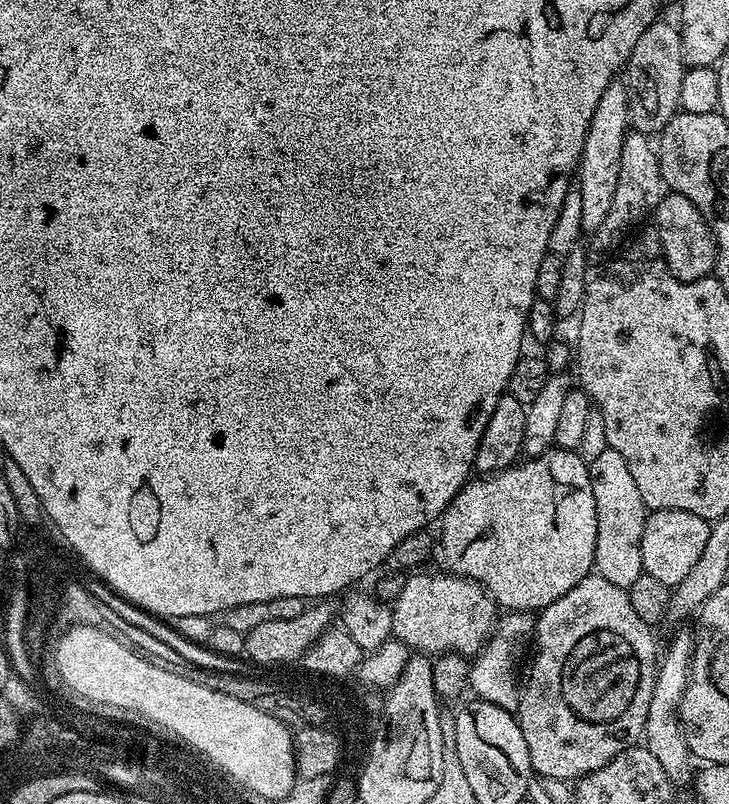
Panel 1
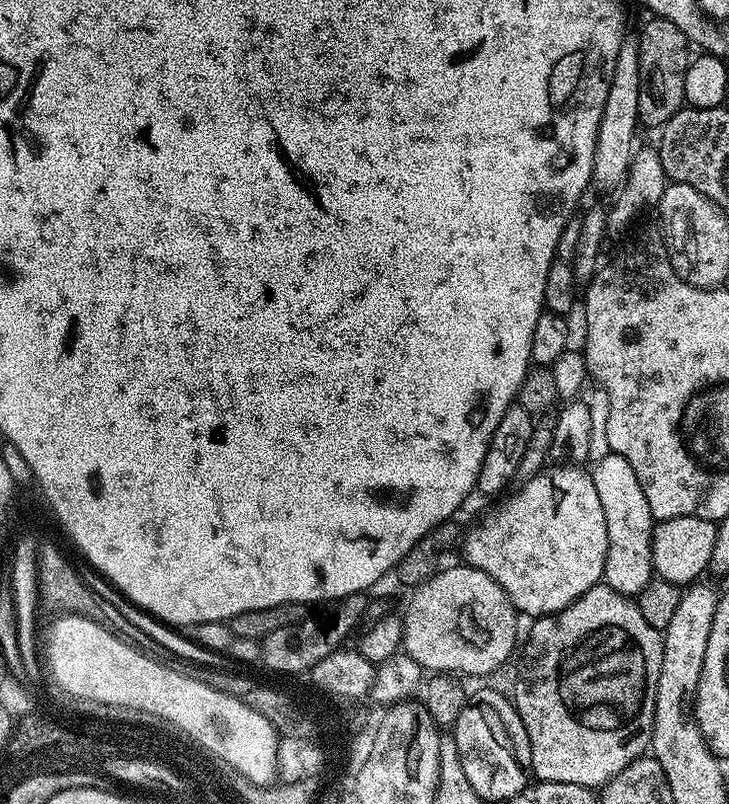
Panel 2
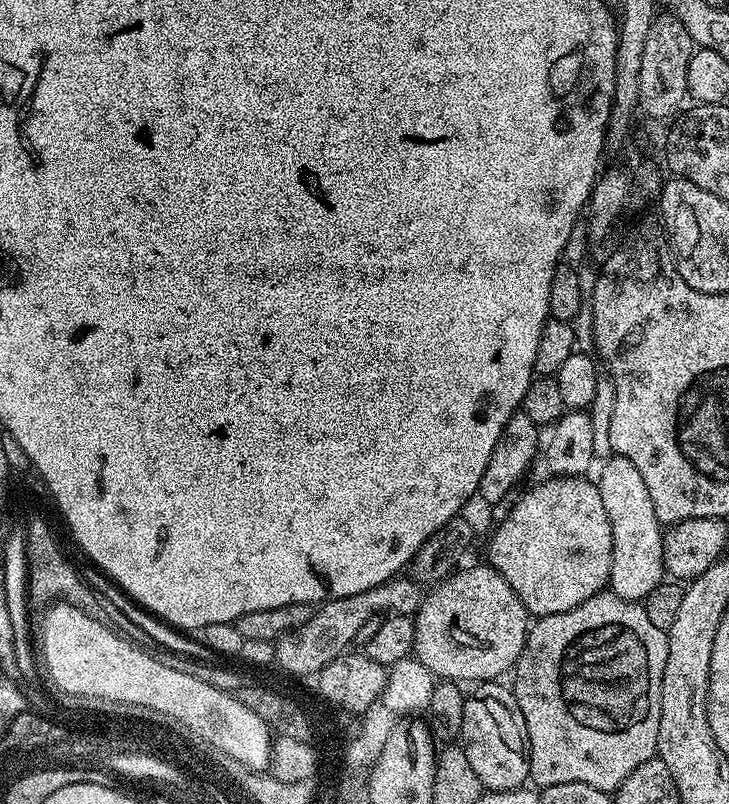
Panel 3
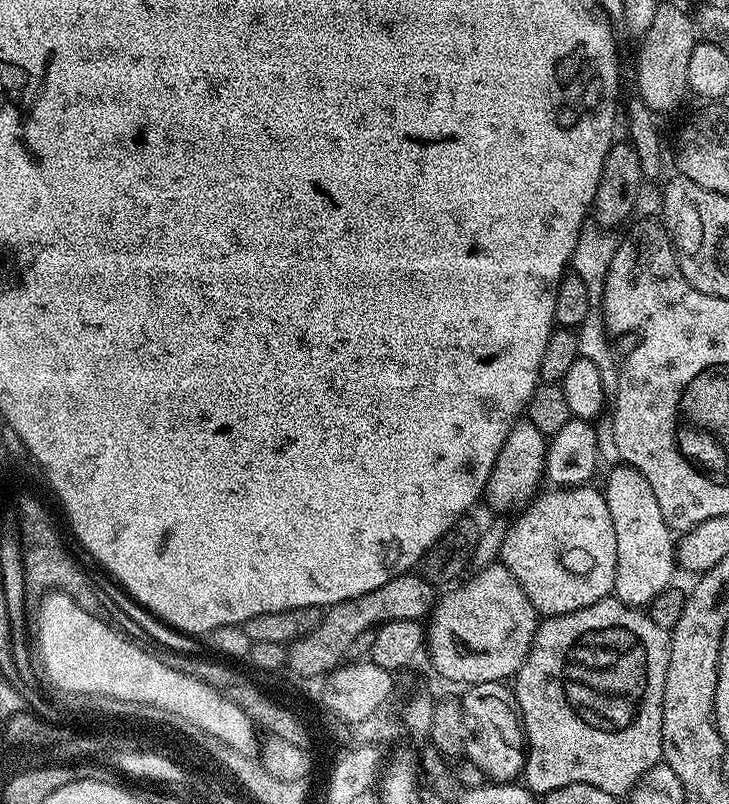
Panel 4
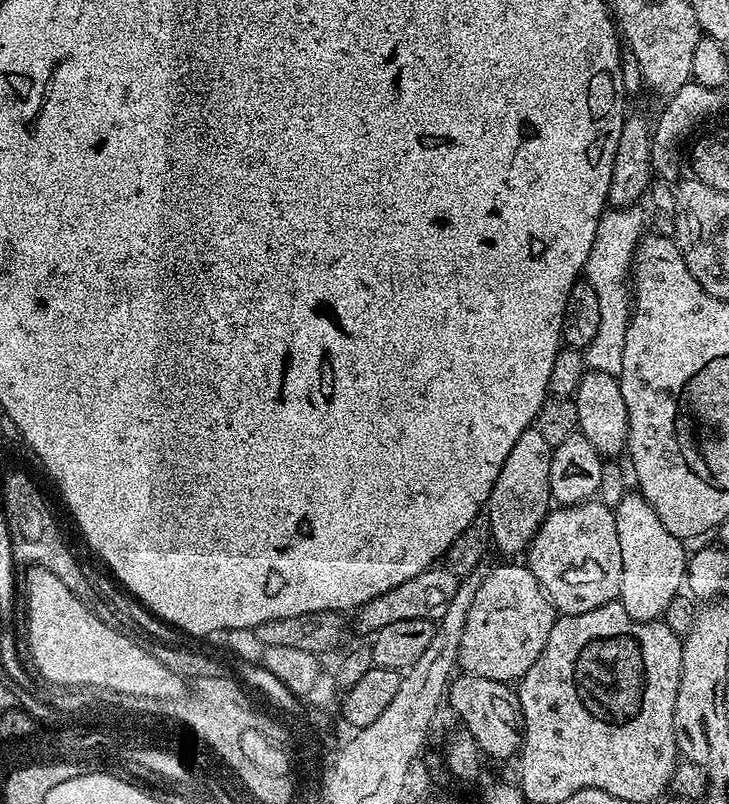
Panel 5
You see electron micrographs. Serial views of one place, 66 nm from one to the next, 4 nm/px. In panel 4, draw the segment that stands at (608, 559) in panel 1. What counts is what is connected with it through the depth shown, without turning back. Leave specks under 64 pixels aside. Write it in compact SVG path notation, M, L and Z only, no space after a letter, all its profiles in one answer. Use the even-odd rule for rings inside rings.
M617 466L608 473L608 481L602 485L602 491L610 518L614 521L614 538L618 538L614 596L630 608L643 609L673 583L672 575L678 572L674 533L666 518L662 518L654 490L650 490L650 484L642 474L638 474L638 470Z

